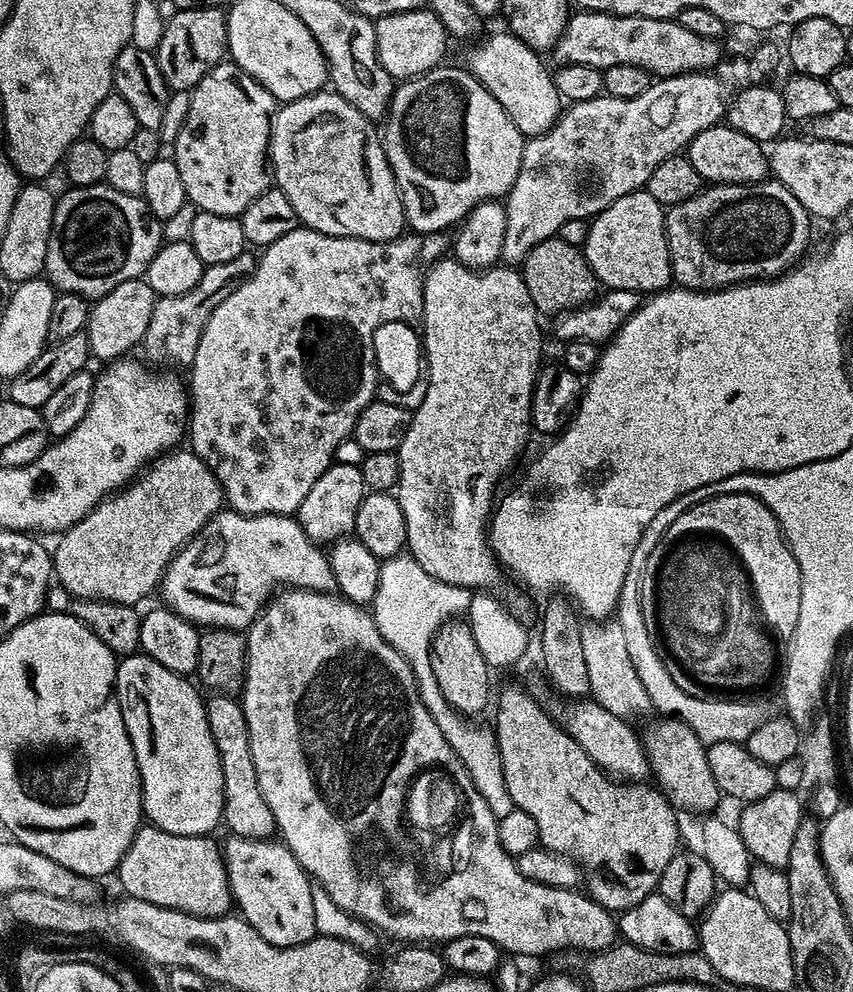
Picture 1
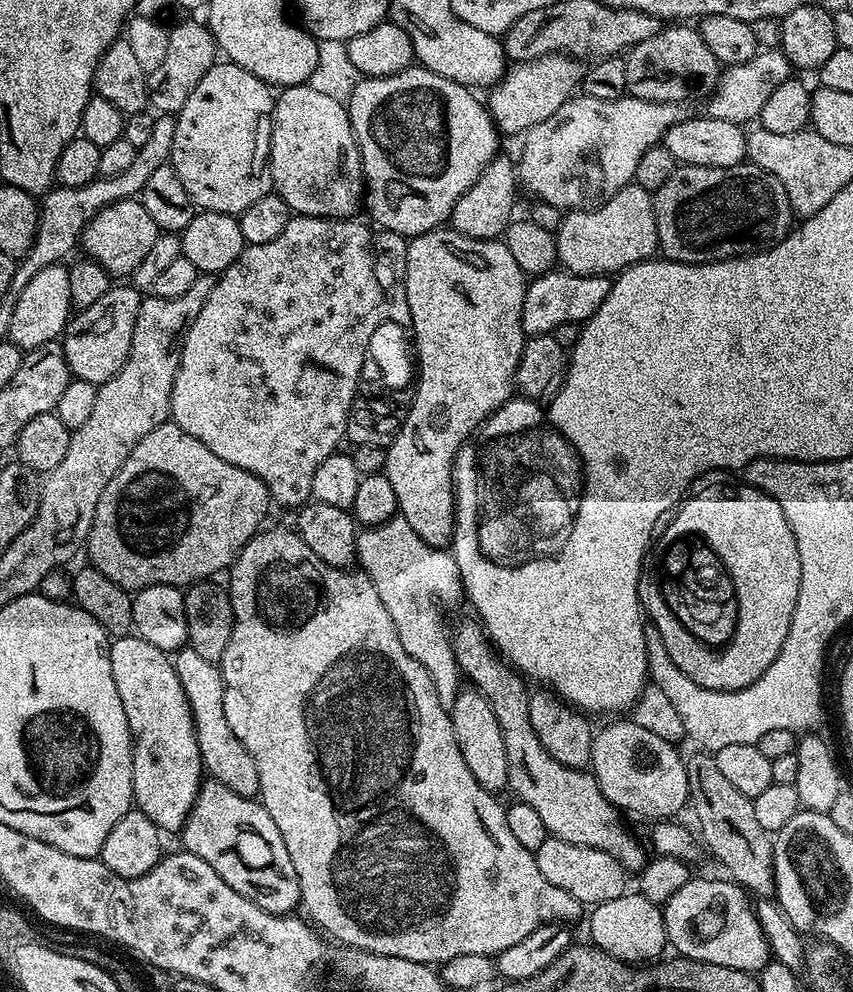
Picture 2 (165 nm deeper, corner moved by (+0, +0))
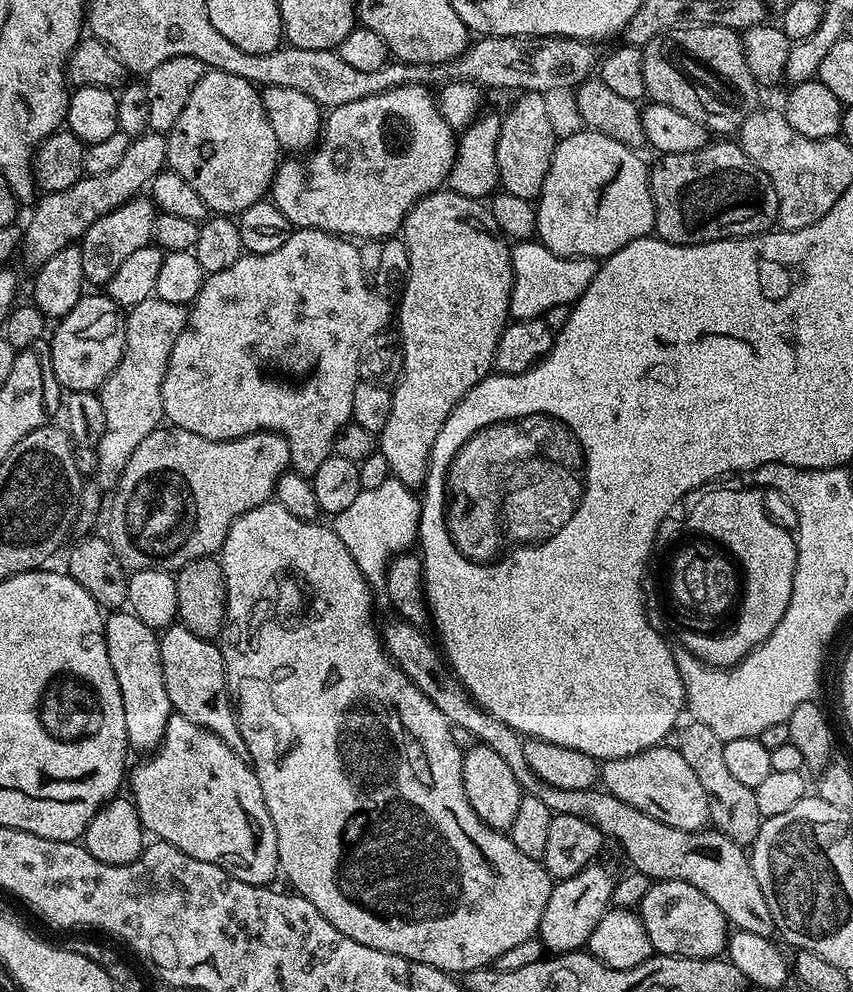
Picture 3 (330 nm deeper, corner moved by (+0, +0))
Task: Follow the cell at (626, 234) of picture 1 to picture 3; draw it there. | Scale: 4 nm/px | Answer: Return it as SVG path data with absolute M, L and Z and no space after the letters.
M580 130L584 132L572 132L568 137L557 139L556 148L552 151L550 158L550 170L546 174L546 182L542 182L542 190L538 199L535 201L536 206L536 231L539 243L545 244L551 252L559 256L588 256L591 260L599 261L601 258L613 256L622 246L634 242L643 236L653 235L656 226L656 207L652 197L652 187L648 185L649 165L644 165L644 160L640 157L641 153L634 148L627 148L622 142L610 138L606 134L595 130Z

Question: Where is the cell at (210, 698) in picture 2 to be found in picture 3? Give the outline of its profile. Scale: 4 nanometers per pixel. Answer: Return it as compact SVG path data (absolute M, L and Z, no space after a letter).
M179 622L159 633L162 678L166 694L172 703L173 713L190 718L199 728L214 734L236 756L247 757L248 747L236 721L236 710L232 697L228 695L228 675L224 673L224 656L219 643L204 640Z

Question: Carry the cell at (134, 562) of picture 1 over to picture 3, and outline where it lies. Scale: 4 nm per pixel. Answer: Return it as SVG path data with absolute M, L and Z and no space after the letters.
M171 426L156 428L146 438L142 438L142 442L134 450L134 454L130 454L126 466L120 471L120 479L116 481L114 491L111 493L111 495L113 494L112 509L108 512L106 539L110 542L114 554L118 554L118 562L122 562L122 566L129 570L166 570L175 573L182 566L186 566L198 558L215 557L226 542L226 534L236 519L242 514L254 510L254 506L267 504L273 499L278 478L284 472L289 471L291 463L288 440L279 432L255 432L254 434L246 434L237 440L211 440L210 438L202 438L202 434L190 434L190 430L182 430L181 428Z

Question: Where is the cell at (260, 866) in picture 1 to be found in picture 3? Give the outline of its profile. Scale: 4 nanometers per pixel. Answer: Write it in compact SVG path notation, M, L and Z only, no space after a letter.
M175 714L169 718L164 737L149 756L152 757L130 772L130 799L138 810L145 833L153 832L157 841L182 850L182 854L190 854L190 858L198 858L198 862L210 862L242 882L271 885L280 866L278 838L251 763L245 757L236 756L230 746L190 722L190 718Z

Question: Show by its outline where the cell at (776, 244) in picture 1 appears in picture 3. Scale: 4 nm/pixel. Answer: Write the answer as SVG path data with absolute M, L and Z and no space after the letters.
M720 138L698 150L686 154L663 153L660 161L651 165L648 185L652 187L652 197L656 207L655 235L661 241L671 244L705 244L719 240L736 240L739 236L758 236L769 231L778 221L778 194L770 178L745 152L739 143L728 138Z

